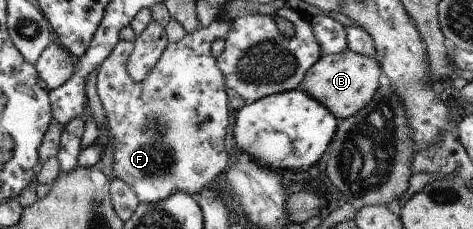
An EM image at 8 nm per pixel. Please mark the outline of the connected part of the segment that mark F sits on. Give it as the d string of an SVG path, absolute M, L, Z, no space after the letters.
M218 18L209 27L187 33L183 40L175 44L169 43L145 81L135 81L127 69L127 63L134 52L134 41L120 40L98 68L96 86L105 108L106 135L113 140L114 174L133 188L138 201L143 204L165 200L173 192L187 192L198 198L203 188L211 188L211 184L215 184L215 180L227 172L229 156L225 150L225 128L229 126L229 110L224 74L221 74L222 69L215 64L215 58L211 58L211 44L215 40L225 40L231 28L229 24L229 20Z

